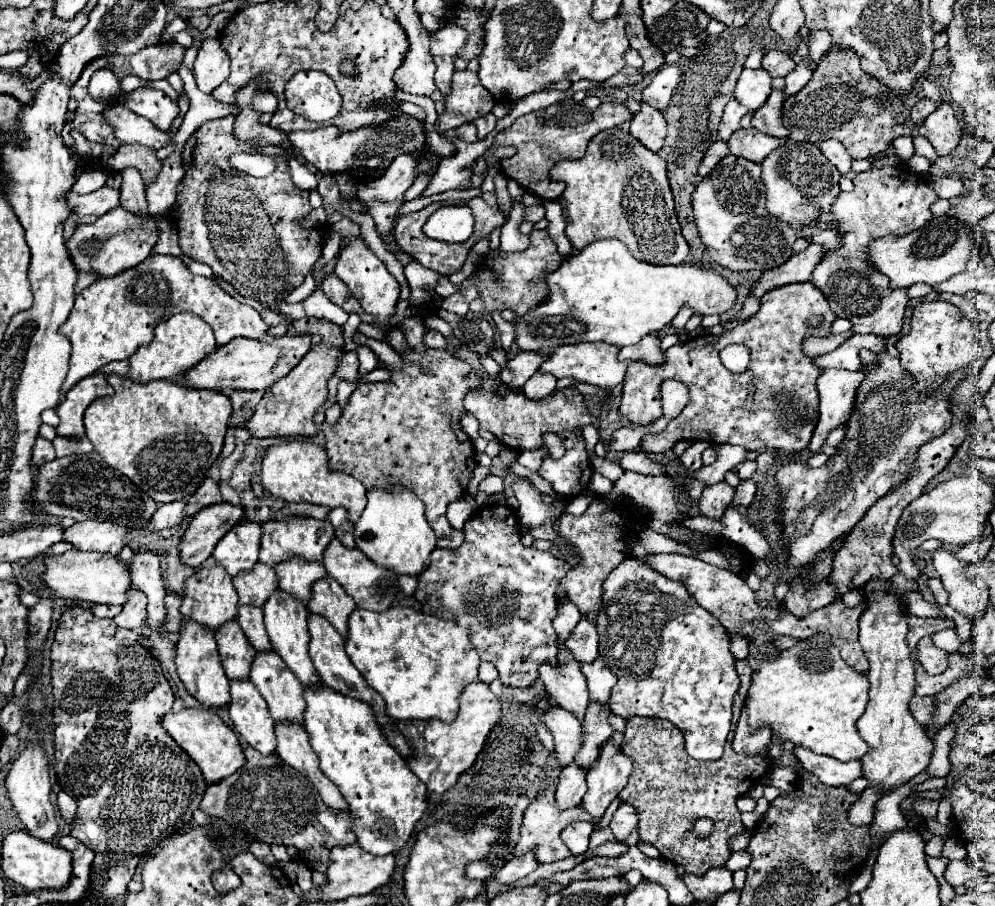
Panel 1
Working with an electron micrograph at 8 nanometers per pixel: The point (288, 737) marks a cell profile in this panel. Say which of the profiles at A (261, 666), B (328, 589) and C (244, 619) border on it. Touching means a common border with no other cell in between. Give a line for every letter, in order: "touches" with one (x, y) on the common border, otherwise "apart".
A: touches (289, 721)
B: apart
C: apart

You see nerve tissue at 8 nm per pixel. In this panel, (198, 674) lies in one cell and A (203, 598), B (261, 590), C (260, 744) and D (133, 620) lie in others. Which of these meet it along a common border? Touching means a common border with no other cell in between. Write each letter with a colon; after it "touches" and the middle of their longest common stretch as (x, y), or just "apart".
A: touches (200, 623)
B: apart
C: touches (229, 693)
D: apart

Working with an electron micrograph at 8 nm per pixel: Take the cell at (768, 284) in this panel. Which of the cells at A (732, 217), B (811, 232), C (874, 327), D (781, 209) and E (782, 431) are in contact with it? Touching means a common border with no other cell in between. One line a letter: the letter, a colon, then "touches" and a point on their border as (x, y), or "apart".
A: touches (778, 265)
B: touches (818, 243)
C: touches (816, 265)
D: apart
E: touches (781, 286)

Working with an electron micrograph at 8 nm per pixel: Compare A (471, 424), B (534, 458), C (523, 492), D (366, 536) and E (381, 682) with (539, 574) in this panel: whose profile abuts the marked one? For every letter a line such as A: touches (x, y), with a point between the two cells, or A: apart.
A: apart
B: apart
C: touches (517, 519)
D: touches (429, 562)
E: touches (465, 629)

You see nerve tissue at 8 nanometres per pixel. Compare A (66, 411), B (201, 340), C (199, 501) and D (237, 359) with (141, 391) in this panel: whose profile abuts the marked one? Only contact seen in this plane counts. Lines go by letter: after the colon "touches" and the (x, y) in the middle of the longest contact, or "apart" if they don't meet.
A: touches (96, 399)
B: touches (149, 381)
C: touches (199, 486)
D: touches (199, 388)

